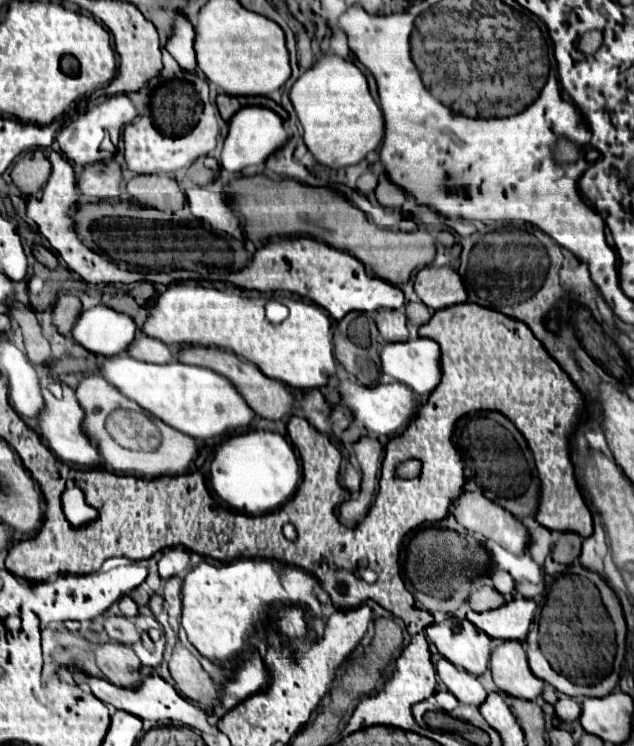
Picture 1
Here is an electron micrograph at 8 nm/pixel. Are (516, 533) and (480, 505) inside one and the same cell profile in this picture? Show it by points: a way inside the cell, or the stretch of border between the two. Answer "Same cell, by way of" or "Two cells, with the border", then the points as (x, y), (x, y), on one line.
Same cell, by way of (496, 519)

